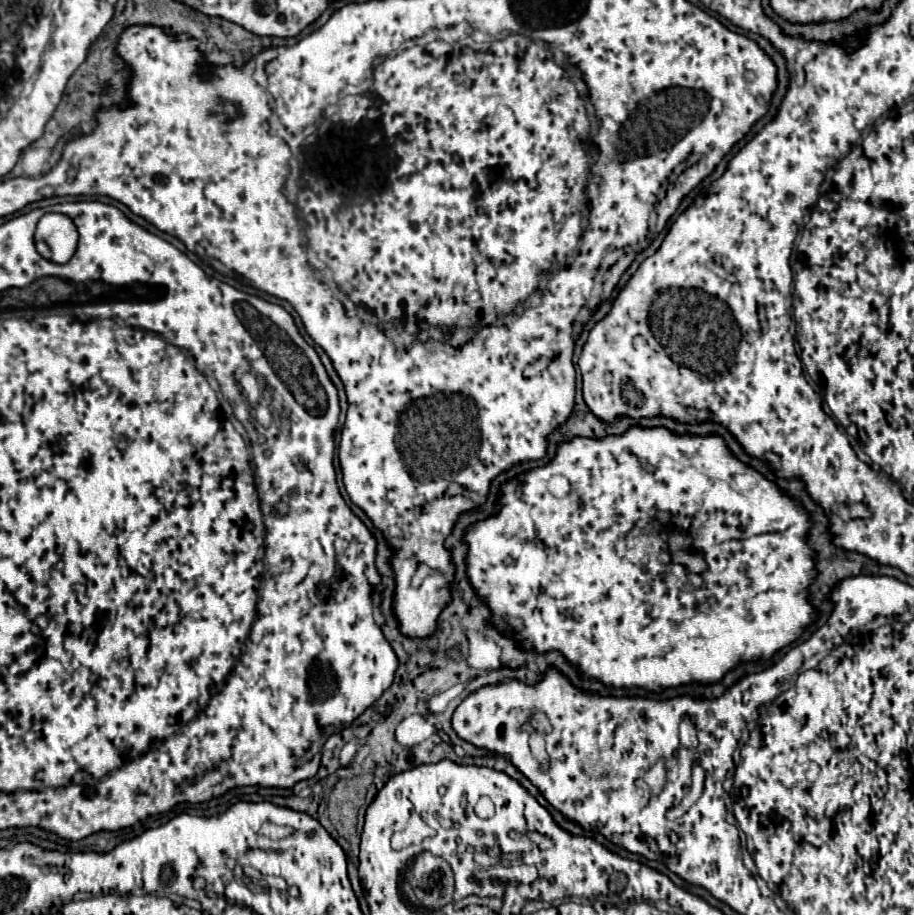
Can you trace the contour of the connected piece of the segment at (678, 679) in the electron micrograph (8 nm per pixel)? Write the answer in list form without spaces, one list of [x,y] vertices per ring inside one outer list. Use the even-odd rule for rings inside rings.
[[[631,427],[623,435],[607,437],[603,441],[575,437],[569,443],[559,443],[557,455],[547,467],[537,467],[531,473],[525,473],[521,479],[503,485],[501,505],[503,509],[499,515],[471,525],[465,535],[465,541],[469,545],[467,575],[473,587],[477,589],[477,593],[489,605],[493,613],[493,623],[499,627],[499,631],[513,637],[517,645],[525,649],[531,647],[541,653],[553,651],[553,649],[561,651],[587,677],[597,679],[605,685],[643,687],[649,691],[661,691],[665,687],[677,687],[691,681],[713,683],[713,681],[719,681],[739,661],[755,661],[757,657],[771,657],[775,651],[795,641],[803,633],[805,625],[809,625],[815,617],[813,607],[809,607],[807,603],[807,589],[817,575],[813,551],[809,549],[805,541],[809,515],[803,511],[803,507],[797,501],[783,495],[775,483],[767,481],[763,475],[759,475],[751,467],[737,461],[731,455],[731,451],[725,447],[723,439],[717,435],[677,437],[677,435],[671,435],[663,427],[655,427],[655,429]],[[553,475],[563,475],[569,479],[571,491],[567,497],[557,499],[549,493],[547,483],[549,483],[549,477]],[[670,523],[687,533],[680,535],[672,533]]]

